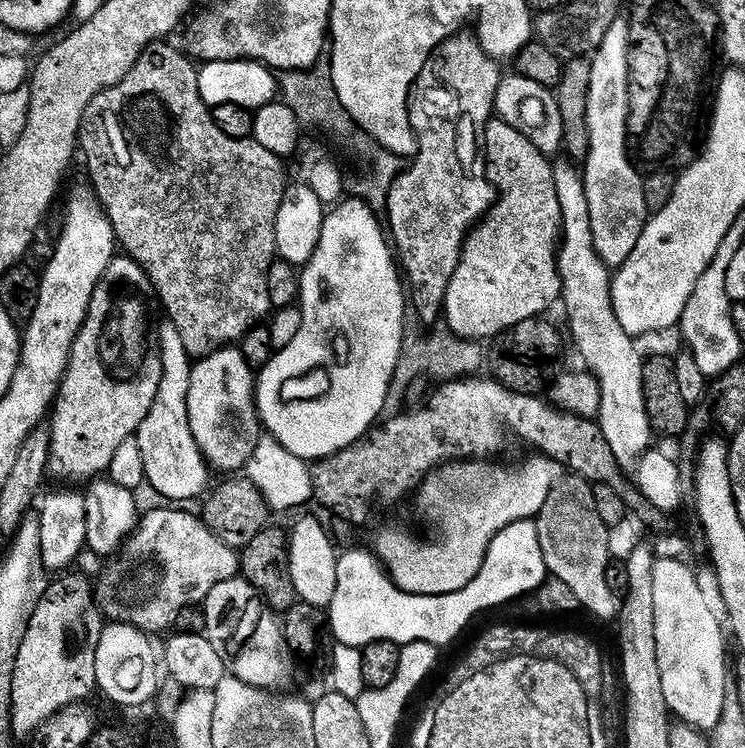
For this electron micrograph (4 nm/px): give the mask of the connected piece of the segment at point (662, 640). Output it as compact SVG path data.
M662 557L654 562L654 574L652 575L652 581L654 582L654 642L658 654L658 674L662 678L662 698L666 702L669 713L677 721L690 724L697 730L711 730L719 722L726 701L726 694L724 694L724 632L720 629L723 628L721 621L716 620L714 615L710 614L707 599L702 598L697 573L692 568L691 570L688 569L684 564L686 563L683 559L672 559L670 557Z

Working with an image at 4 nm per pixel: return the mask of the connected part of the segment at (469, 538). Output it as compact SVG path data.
M532 454L520 468L488 463L492 462L484 458L450 460L433 468L420 481L414 497L432 523L432 533L425 540L400 528L384 528L373 538L375 555L402 590L433 596L466 586L478 574L494 534L510 526L510 522L535 517L552 488L561 483L562 465L543 454Z

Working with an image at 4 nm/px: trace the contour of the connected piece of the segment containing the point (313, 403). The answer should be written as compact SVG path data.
M348 198L341 199L325 215L314 254L299 269L299 274L302 326L255 373L254 399L263 431L290 450L290 454L305 462L315 462L354 443L383 413L394 366L406 344L406 288L381 221L380 224L376 221L375 214L362 201Z

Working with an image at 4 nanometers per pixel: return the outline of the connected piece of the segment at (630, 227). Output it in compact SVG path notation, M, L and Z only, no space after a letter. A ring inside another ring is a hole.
M618 18L606 30L602 42L591 53L590 59L590 94L586 98L586 126L590 130L590 146L588 156L582 162L582 175L586 202L594 216L590 216L590 234L594 238L594 250L598 258L607 264L609 269L615 270L634 250L634 242L638 242L638 234L642 234L644 222L649 210L644 205L644 182L641 173L636 173L634 165L628 161L630 156L630 137L628 134L628 21Z

